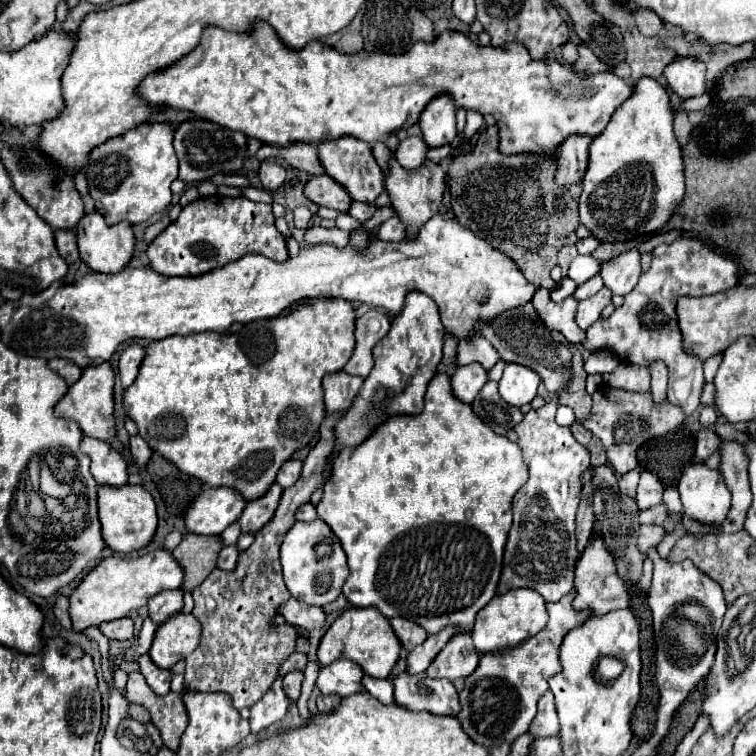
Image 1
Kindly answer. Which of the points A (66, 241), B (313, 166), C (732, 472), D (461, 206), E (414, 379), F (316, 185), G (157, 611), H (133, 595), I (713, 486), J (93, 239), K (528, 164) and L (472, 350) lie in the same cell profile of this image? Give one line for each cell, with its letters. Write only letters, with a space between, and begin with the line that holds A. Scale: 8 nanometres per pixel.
A
B
C
D K
E
F
G
H
I
J
L

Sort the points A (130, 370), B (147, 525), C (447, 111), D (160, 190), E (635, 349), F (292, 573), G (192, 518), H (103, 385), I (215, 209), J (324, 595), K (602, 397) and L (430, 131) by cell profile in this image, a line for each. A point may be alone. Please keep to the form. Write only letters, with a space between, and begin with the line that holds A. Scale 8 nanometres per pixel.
A
B
C L
D
E
F J
G
H
I
K

